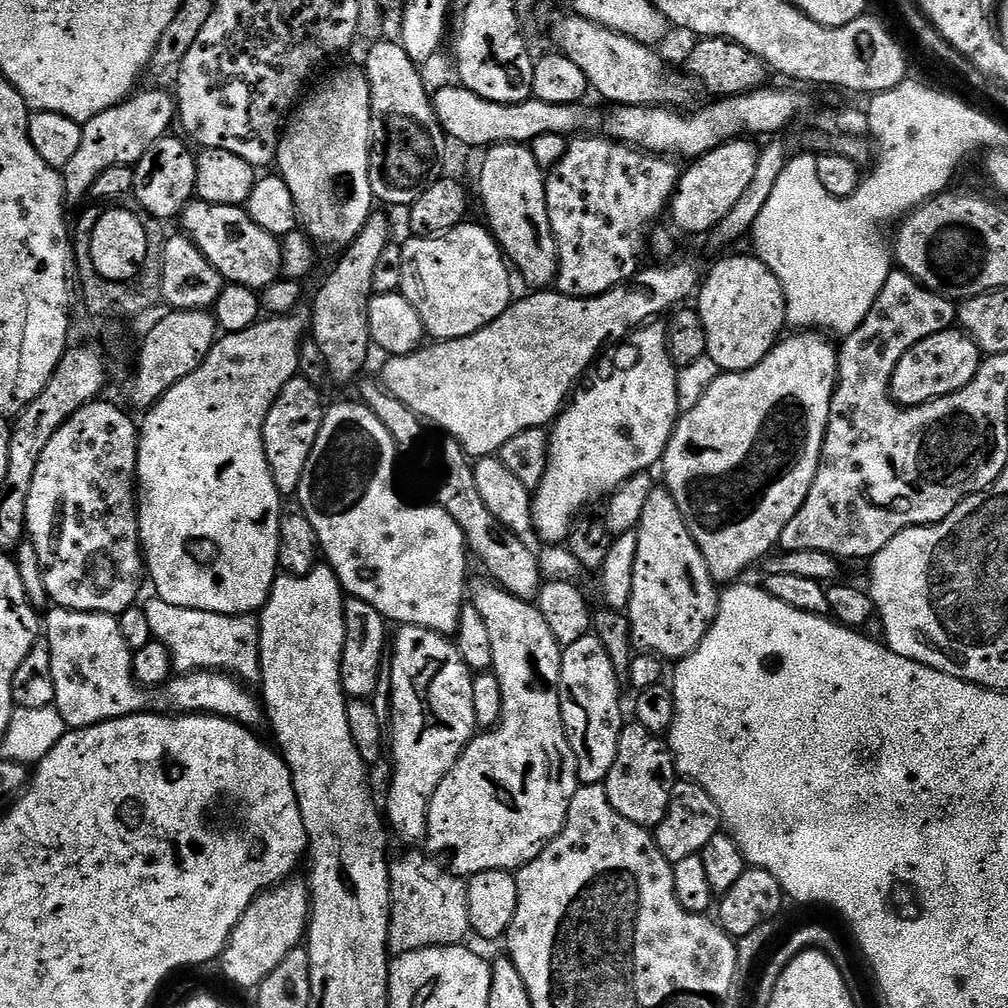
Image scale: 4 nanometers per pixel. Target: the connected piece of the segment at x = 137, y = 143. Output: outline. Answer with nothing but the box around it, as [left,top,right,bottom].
[62,88,178,201]

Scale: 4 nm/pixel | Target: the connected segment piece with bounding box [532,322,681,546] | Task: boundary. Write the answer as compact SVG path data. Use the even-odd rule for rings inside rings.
M649 322L637 328L635 332L628 333L622 342L609 347L607 351L593 363L590 371L587 373L586 383L571 397L570 403L561 411L560 415L556 417L550 428L546 474L542 474L542 482L534 490L534 495L532 497L532 526L535 535L540 535L541 538L544 539L543 543L545 545L563 545L565 541L567 541L568 533L572 531L572 525L577 519L578 514L583 513L585 509L587 509L584 508L587 504L594 503L600 495L603 497L605 494L615 492L618 486L622 486L622 482L626 482L634 474L655 469L655 464L657 467L657 465L663 461L664 451L670 442L672 431L676 428L677 419L681 415L678 398L678 382L676 381L677 371L676 363L672 361L668 353L668 329L660 322Z

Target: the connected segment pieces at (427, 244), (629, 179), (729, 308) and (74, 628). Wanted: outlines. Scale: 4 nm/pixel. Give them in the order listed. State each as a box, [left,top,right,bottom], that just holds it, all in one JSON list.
[[399,222,513,341],[546,134,681,296],[698,254,786,373],[42,606,266,730]]

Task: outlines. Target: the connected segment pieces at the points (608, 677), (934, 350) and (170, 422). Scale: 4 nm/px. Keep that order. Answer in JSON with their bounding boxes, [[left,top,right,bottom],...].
[[560,634,626,784],[892,326,982,408],[136,314,306,615]]

